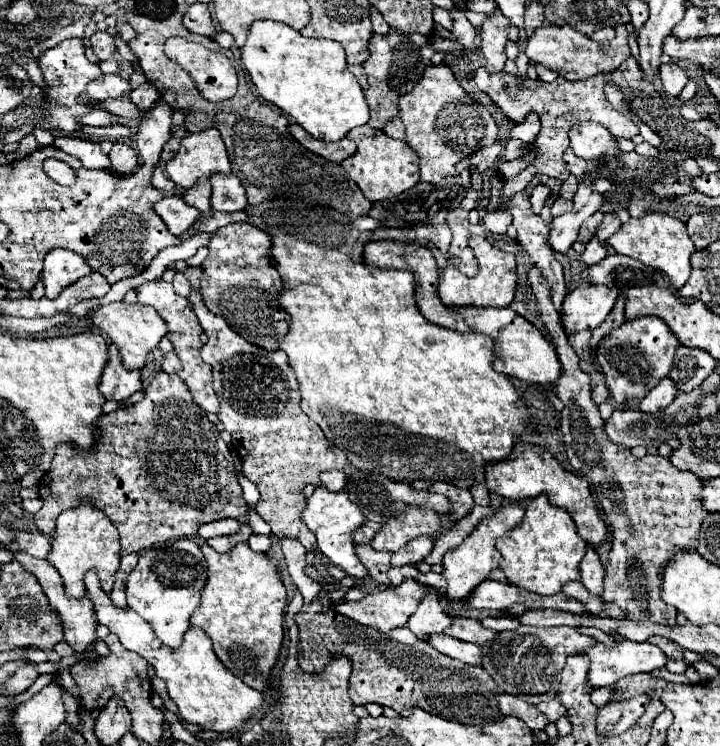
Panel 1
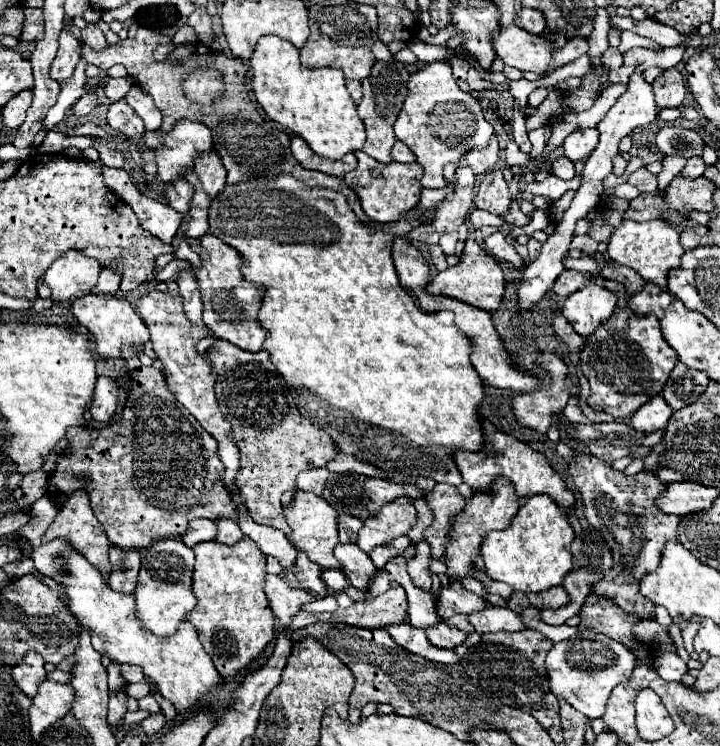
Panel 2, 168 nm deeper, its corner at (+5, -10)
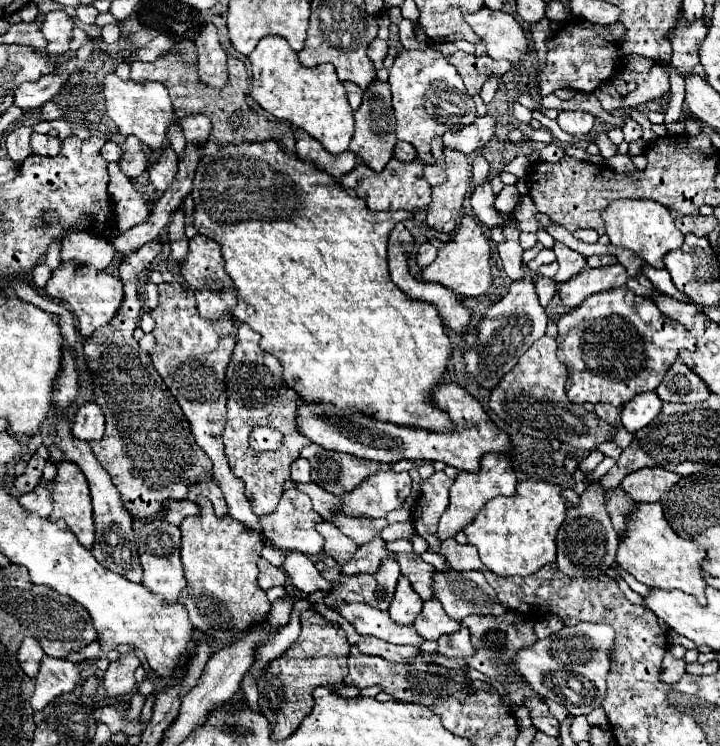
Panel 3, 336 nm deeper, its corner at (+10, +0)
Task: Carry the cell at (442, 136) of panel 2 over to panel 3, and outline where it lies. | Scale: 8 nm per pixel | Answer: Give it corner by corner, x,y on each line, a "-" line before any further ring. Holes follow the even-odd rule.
402,51
390,67
392,107
396,115
396,135
416,147
424,165
434,165
430,141
444,133
456,133
476,119
476,105
468,95
460,73
440,51

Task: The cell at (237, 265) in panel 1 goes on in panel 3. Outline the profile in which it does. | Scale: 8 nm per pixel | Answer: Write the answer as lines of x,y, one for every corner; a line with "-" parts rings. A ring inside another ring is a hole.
196,235
190,239
190,251
188,257
184,261
184,265
180,267
182,277
186,279
188,287
194,291
196,301
198,301
198,313
200,317
214,321
214,319
222,319
222,317
232,317
232,311
236,307
236,287
232,283
232,279
228,277
228,273
224,271
224,259
222,259
222,249
218,243
214,243
210,237
204,235

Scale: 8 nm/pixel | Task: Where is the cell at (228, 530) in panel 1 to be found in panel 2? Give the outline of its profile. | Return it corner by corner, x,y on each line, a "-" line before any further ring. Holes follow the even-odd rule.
195,519
195,521
189,523
189,527
187,527
185,535
181,537
181,541
187,547
193,547
193,545
197,545
201,541
215,539
215,535
217,535
217,525
213,521
209,521
209,519

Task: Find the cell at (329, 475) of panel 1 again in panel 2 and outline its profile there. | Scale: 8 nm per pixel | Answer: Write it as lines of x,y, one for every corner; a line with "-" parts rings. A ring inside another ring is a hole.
323,467
323,469
311,469
311,471
303,471
297,475
297,489
299,491
311,491
315,495
321,495
323,493
323,485
327,481
327,475
329,471

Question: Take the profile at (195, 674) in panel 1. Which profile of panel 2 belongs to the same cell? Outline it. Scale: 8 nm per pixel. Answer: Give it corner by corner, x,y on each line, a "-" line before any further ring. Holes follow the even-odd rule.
41,497
35,507
35,521
27,527
19,529
13,535
13,545
23,551
23,545
29,543
29,555
35,561
35,569
49,579
59,583
69,599
69,611
83,623
83,627
91,629
91,645
101,655
107,655
111,661
117,663
131,663
139,665
143,673
161,689
161,695
169,699
177,713
189,713
199,705
207,705
213,697
213,687
221,683
221,675
215,671
211,657
205,653
193,623
183,621
175,635
169,639
159,639
151,635
139,619
135,617
135,595
133,593
119,593
109,587
109,583
101,577
101,573
67,543
65,539
55,539
51,543
42,543
47,527
59,513
59,505
51,497

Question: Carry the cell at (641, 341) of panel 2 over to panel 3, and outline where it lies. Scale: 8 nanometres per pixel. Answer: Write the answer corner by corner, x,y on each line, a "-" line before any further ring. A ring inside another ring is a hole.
616,287
616,289
612,289
612,291
602,291
602,293
598,293
598,295
592,295
592,297
588,297
582,305
578,305
578,309
572,309
572,311
568,311
566,315
562,315
560,319
558,319
558,337
556,337
556,341
558,341
558,359
568,367
568,373
570,373
570,377
568,377
568,383
566,383
566,395
568,395
568,399
572,401
572,403
610,403
610,405
614,405
614,407
622,407
624,403
628,403
634,395
638,395
638,393
642,393
642,391
654,391
658,385
660,385
660,381
662,381
662,377
664,377
664,373
670,369
670,365
676,361
676,357
678,357
678,351
680,351
680,347
684,347
684,349
694,349
694,337
684,329
684,325
680,325
678,321
674,321
674,319
670,319
670,317
666,317
664,313
660,313
660,309
656,307
656,303
652,301
652,299
648,299
648,297
638,297
638,295
634,295
628,287

